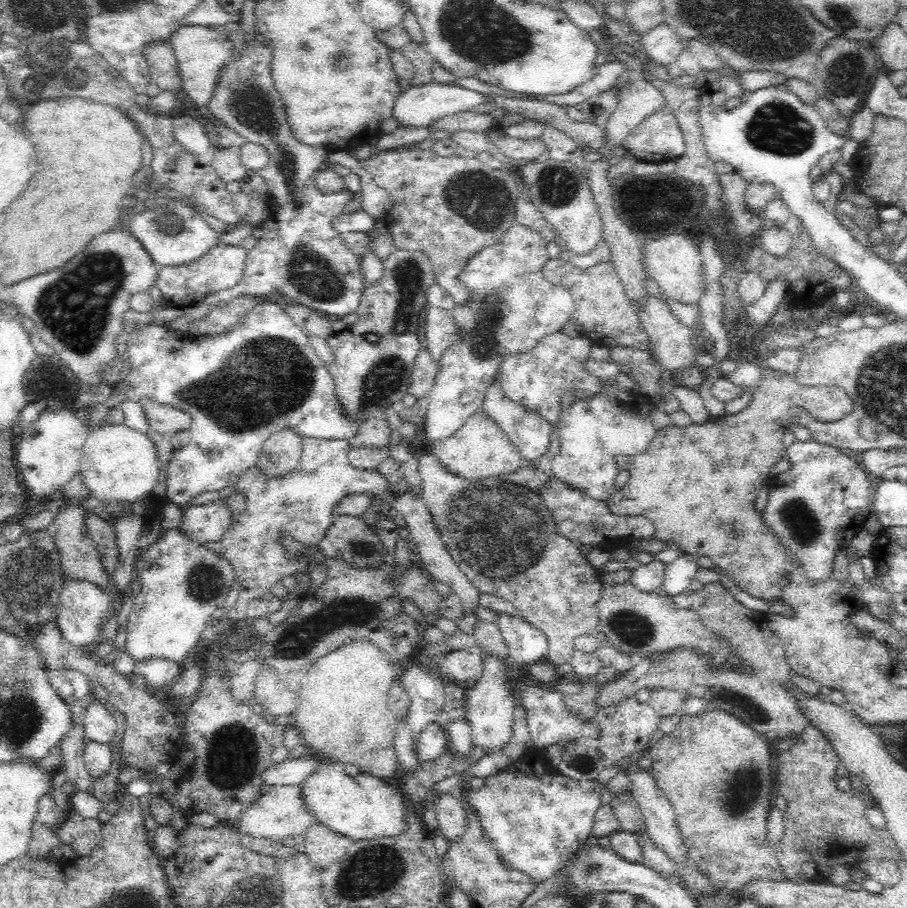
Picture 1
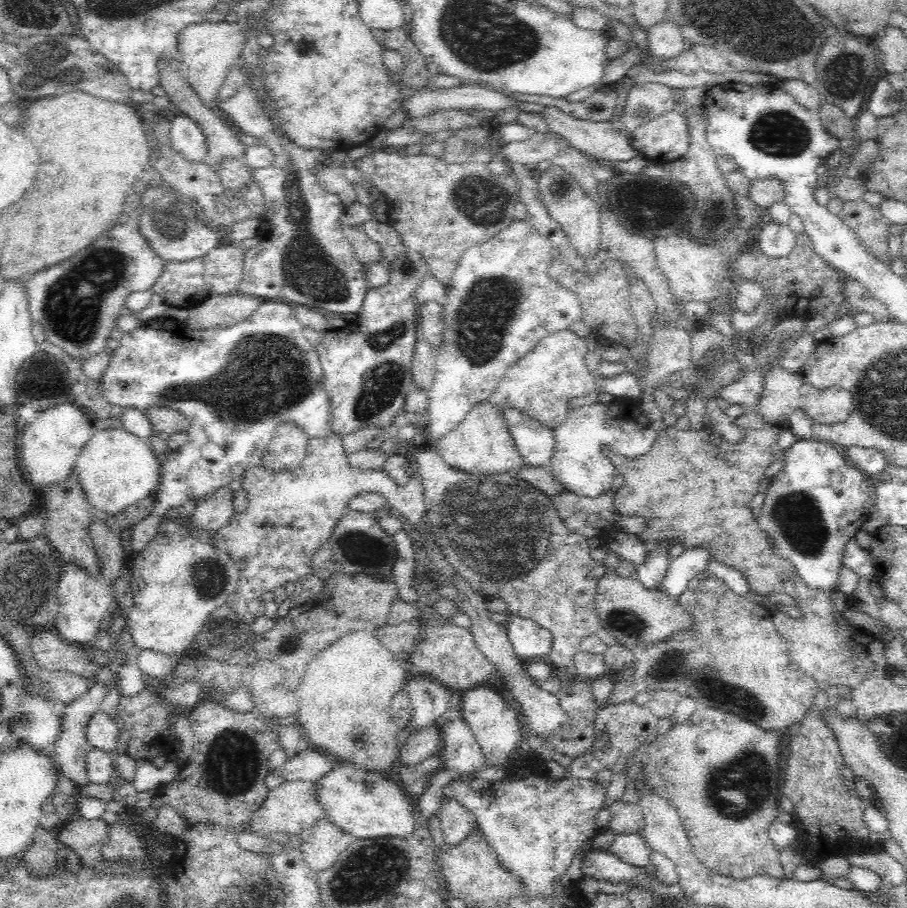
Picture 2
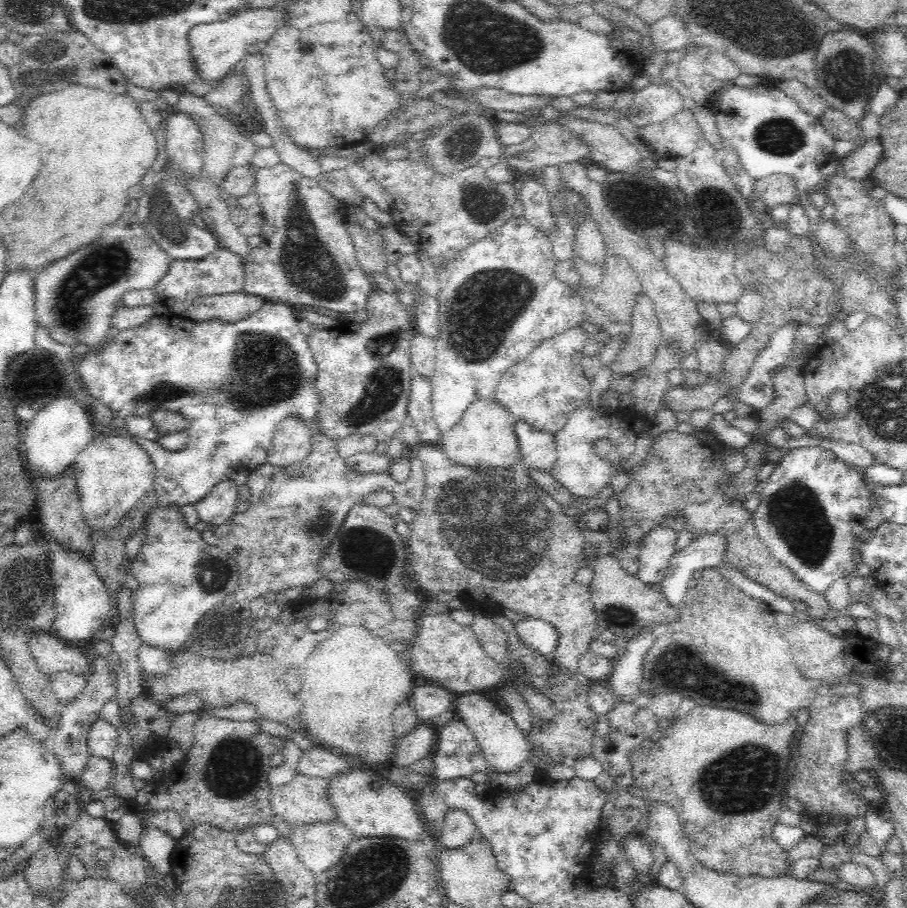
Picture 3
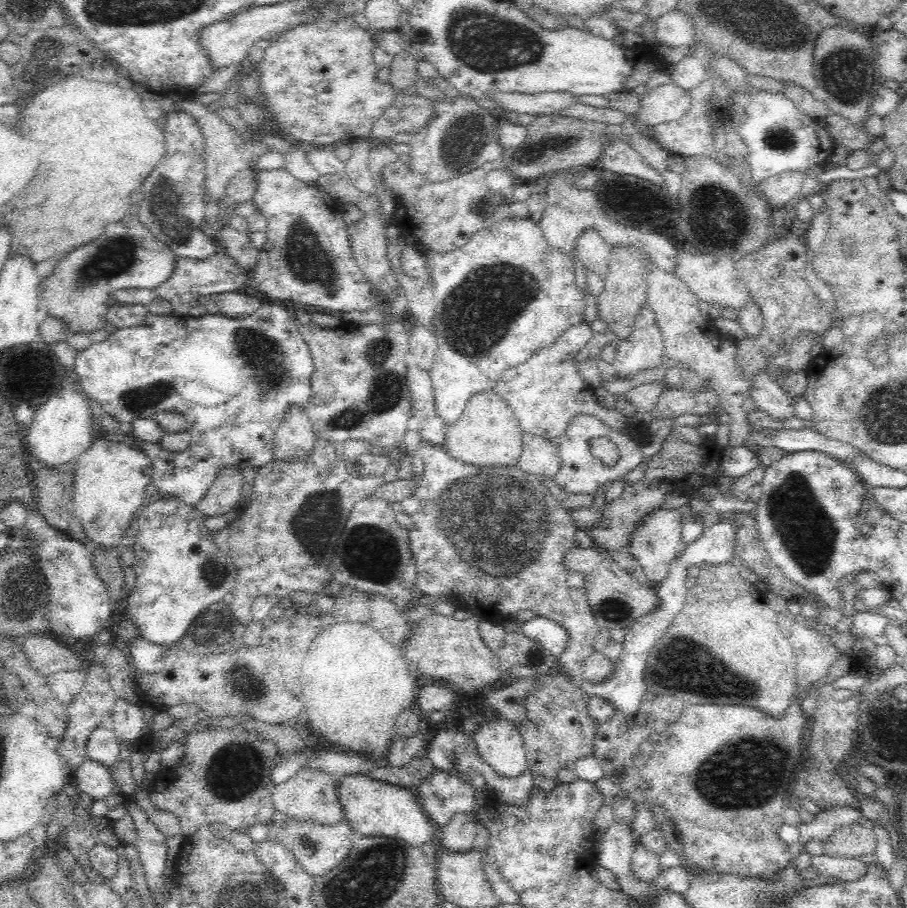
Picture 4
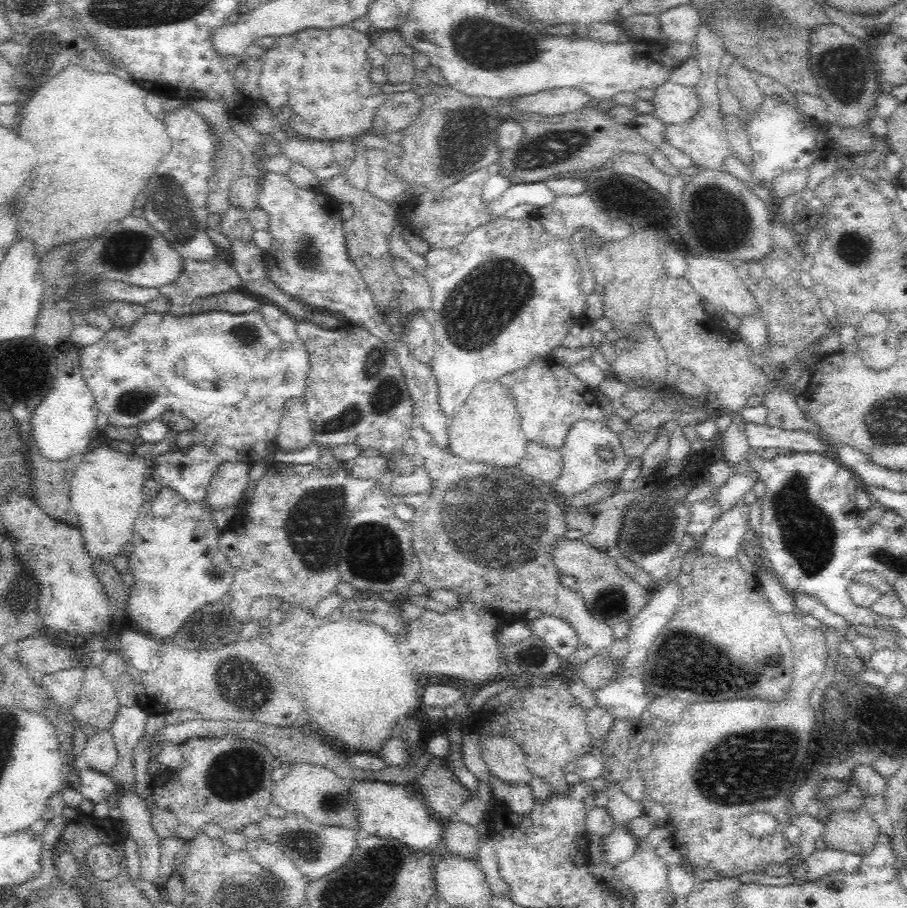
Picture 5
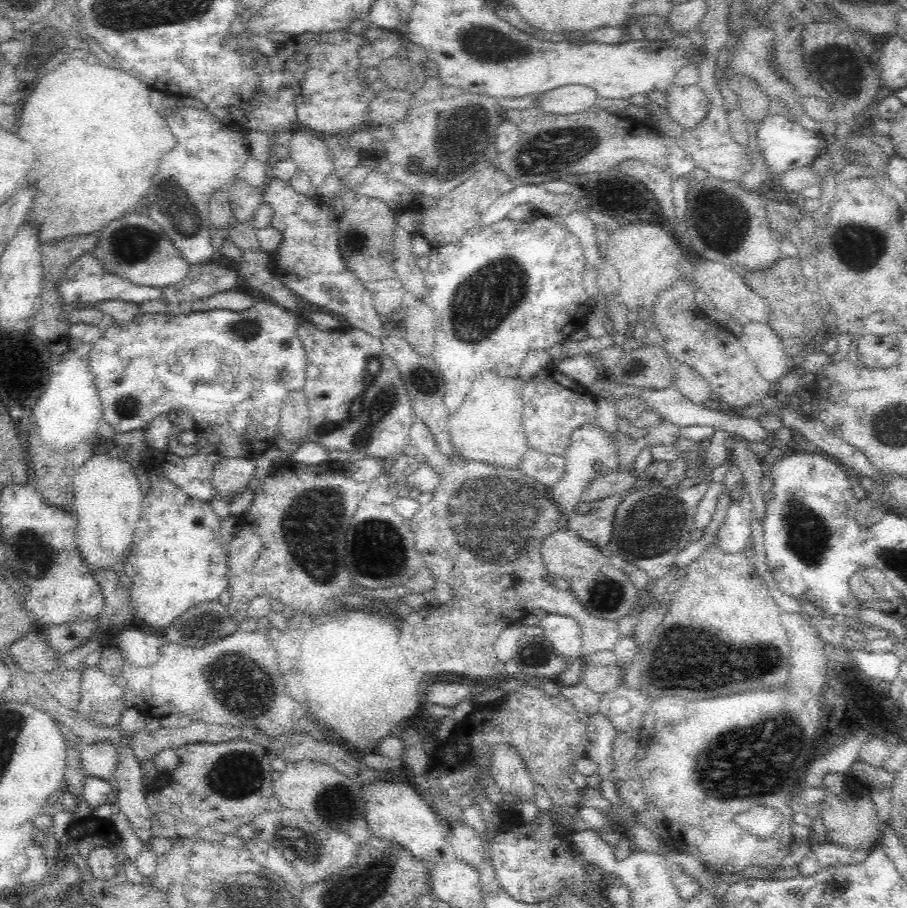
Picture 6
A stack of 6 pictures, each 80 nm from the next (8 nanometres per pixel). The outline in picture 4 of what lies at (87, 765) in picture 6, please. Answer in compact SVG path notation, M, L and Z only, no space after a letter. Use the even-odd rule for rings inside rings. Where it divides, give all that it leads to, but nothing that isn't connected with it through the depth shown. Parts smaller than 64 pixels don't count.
M109 725L96 728L86 744L85 759L98 762L109 769L114 766L120 756L121 745Z

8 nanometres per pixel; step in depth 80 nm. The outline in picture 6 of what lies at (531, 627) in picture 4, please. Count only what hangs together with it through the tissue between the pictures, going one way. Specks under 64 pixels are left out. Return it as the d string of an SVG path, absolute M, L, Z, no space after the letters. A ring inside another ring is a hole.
M550 614L540 620L543 635L554 646L557 652L569 659L581 658L581 628L577 618L566 614Z

